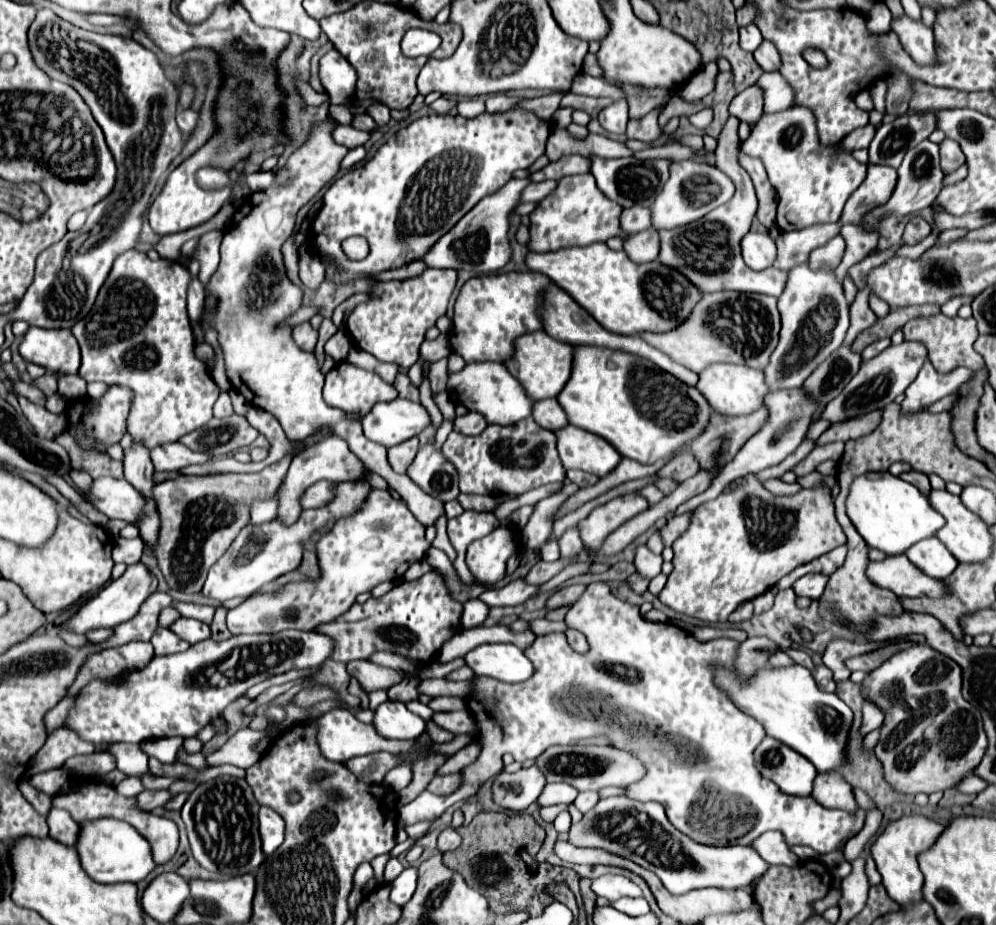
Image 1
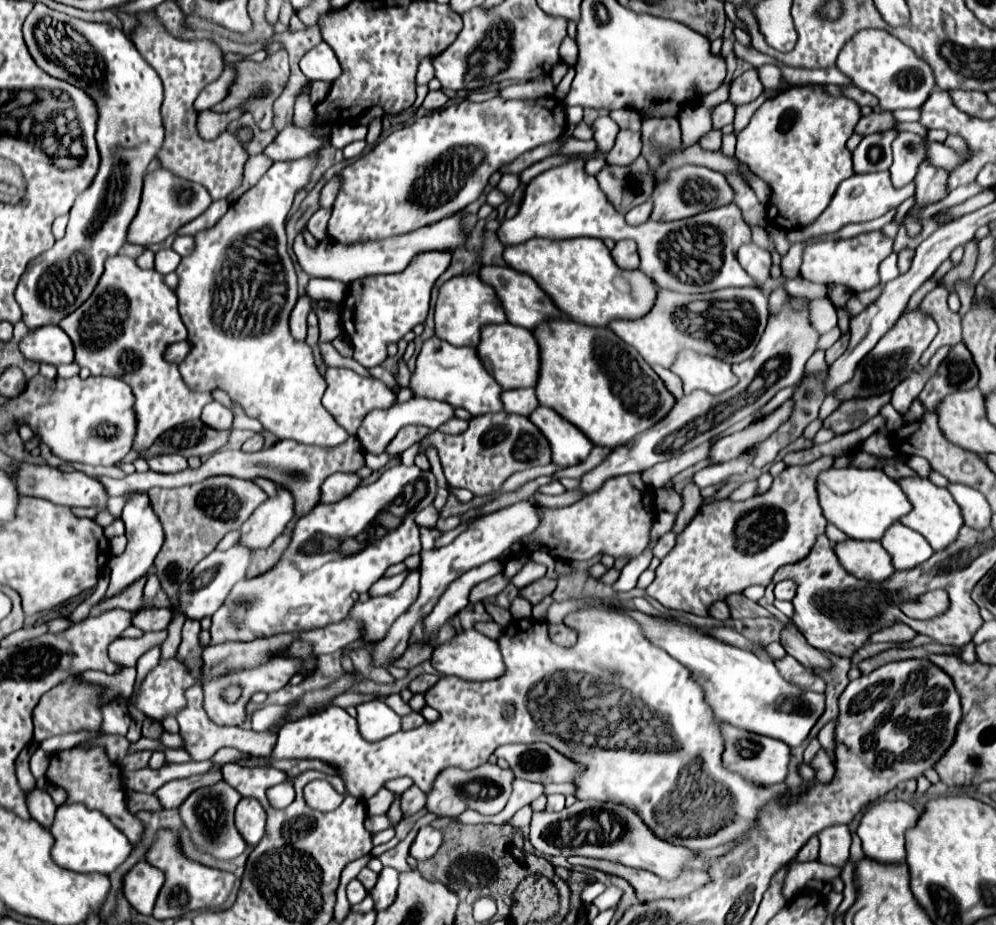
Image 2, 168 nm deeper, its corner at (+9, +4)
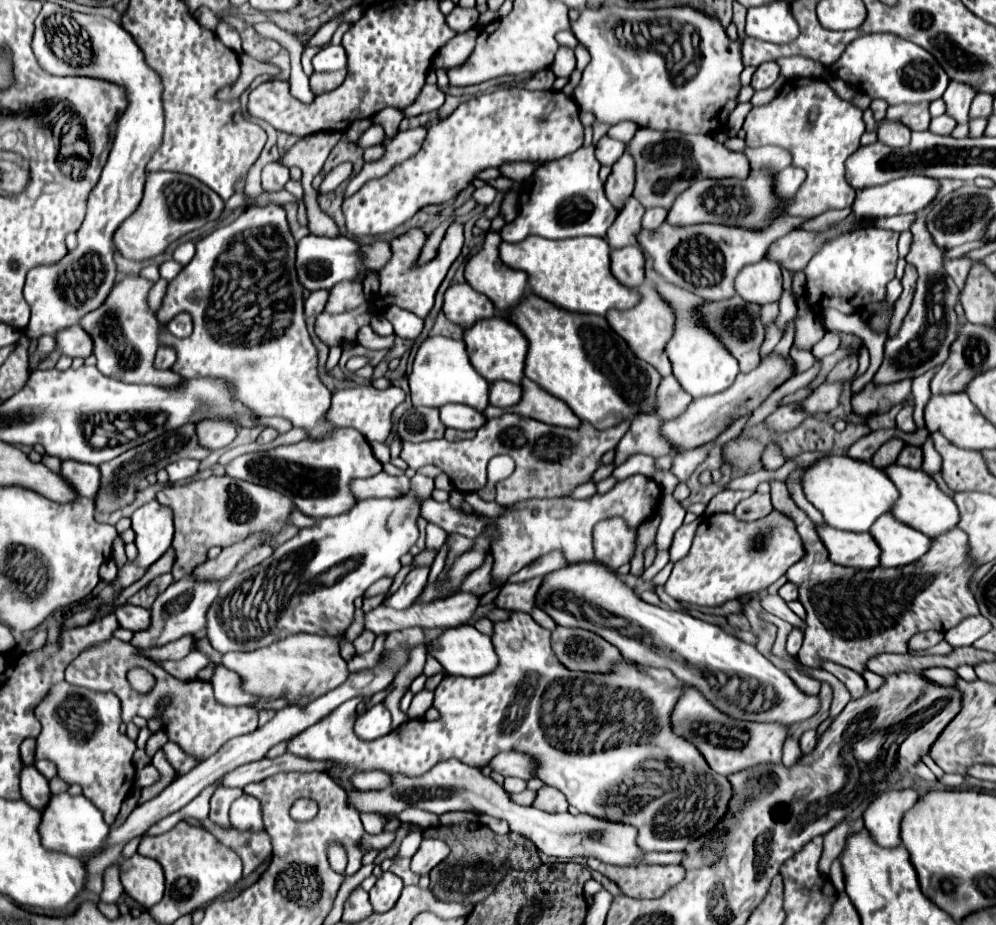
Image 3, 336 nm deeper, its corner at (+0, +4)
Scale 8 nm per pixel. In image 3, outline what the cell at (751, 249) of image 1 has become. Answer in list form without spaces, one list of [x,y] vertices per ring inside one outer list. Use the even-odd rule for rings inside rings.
[[[760,260],[750,264],[736,276],[736,294],[748,304],[770,304],[778,302],[782,296],[782,272],[778,264]]]

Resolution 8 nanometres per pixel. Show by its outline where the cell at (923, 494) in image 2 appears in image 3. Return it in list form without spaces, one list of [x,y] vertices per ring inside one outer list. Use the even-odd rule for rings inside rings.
[[[890,464],[888,468],[884,468],[884,472],[886,476],[890,476],[890,480],[900,492],[900,498],[892,506],[892,514],[896,516],[896,520],[920,530],[928,538],[936,538],[940,536],[940,532],[946,532],[958,524],[960,516],[954,500],[948,498],[924,470],[910,470],[898,464]]]

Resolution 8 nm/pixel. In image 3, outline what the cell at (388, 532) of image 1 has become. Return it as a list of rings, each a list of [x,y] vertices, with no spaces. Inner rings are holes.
[[[416,474],[416,476],[412,478],[412,490],[410,490],[408,494],[404,494],[404,496],[400,496],[400,498],[368,498],[368,500],[360,500],[360,502],[356,504],[356,508],[352,508],[352,512],[346,512],[344,516],[322,518],[322,520],[318,520],[318,524],[316,524],[314,528],[304,528],[304,530],[300,530],[294,538],[290,538],[288,542],[280,544],[280,546],[274,550],[274,554],[272,554],[270,558],[266,558],[262,564],[258,564],[256,568],[246,570],[246,572],[242,572],[242,574],[232,574],[228,580],[222,582],[216,600],[214,600],[214,602],[210,604],[210,608],[208,608],[208,616],[206,616],[206,638],[210,640],[210,644],[212,644],[216,650],[220,650],[222,654],[226,654],[226,652],[232,652],[232,650],[240,650],[240,652],[258,650],[258,648],[264,648],[264,646],[272,644],[272,640],[278,642],[278,640],[284,640],[286,636],[300,634],[300,632],[306,632],[306,634],[318,634],[318,636],[340,636],[340,634],[344,634],[346,628],[348,628],[348,626],[352,624],[352,620],[354,620],[354,600],[356,600],[358,596],[362,596],[362,594],[366,592],[366,588],[368,588],[370,584],[374,584],[376,580],[380,580],[380,578],[384,578],[384,576],[392,578],[392,576],[396,576],[396,574],[400,572],[400,568],[402,568],[402,564],[400,564],[400,556],[406,554],[408,548],[414,546],[416,540],[418,540],[418,526],[416,526],[416,520],[418,520],[418,516],[420,516],[420,500],[430,498],[432,490],[434,490],[434,480],[428,478],[428,476]],[[346,560],[354,560],[354,562],[356,562],[356,568],[350,570],[348,574],[344,574],[342,578],[338,578],[334,584],[326,586],[326,584],[322,582],[322,576],[324,576],[332,566],[338,566],[338,564],[342,564],[342,562],[346,562]],[[230,598],[236,598],[234,602],[240,602],[238,610],[240,610],[240,614],[244,614],[244,616],[242,616],[244,620],[238,620],[238,622],[244,622],[244,624],[248,624],[248,626],[230,626],[230,624],[232,624],[232,616],[230,616]]]

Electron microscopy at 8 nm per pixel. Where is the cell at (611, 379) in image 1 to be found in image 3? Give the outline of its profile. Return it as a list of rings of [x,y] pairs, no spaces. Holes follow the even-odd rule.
[[[528,294],[512,308],[508,320],[528,340],[524,374],[564,400],[578,418],[606,430],[624,418],[634,418],[638,412],[654,412],[660,374],[630,352],[628,344],[608,328],[604,316],[568,312],[536,294]]]

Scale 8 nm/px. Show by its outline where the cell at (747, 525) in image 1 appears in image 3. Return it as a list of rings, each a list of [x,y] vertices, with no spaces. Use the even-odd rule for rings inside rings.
[[[776,510],[756,522],[740,522],[734,514],[714,514],[700,522],[688,556],[684,556],[682,560],[678,560],[674,564],[674,570],[668,578],[668,582],[664,584],[664,590],[676,600],[712,608],[712,606],[720,606],[728,600],[740,598],[744,594],[766,590],[772,582],[776,582],[782,574],[786,574],[786,570],[794,562],[798,562],[802,556],[804,556],[804,546],[800,544],[796,526],[792,524],[792,520],[788,520],[788,516],[784,516]]]

